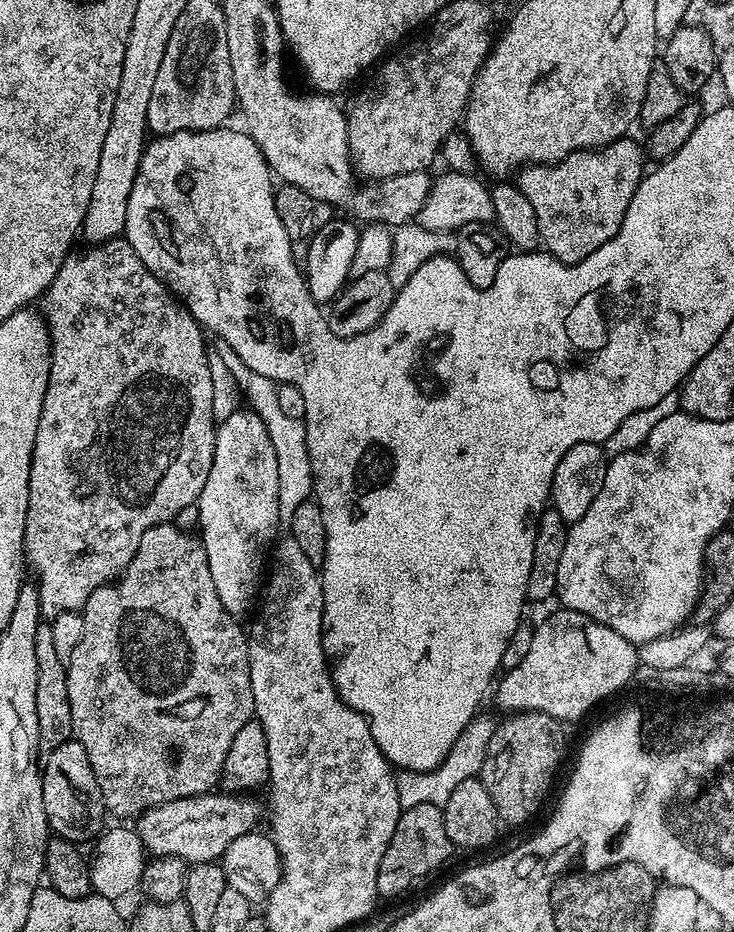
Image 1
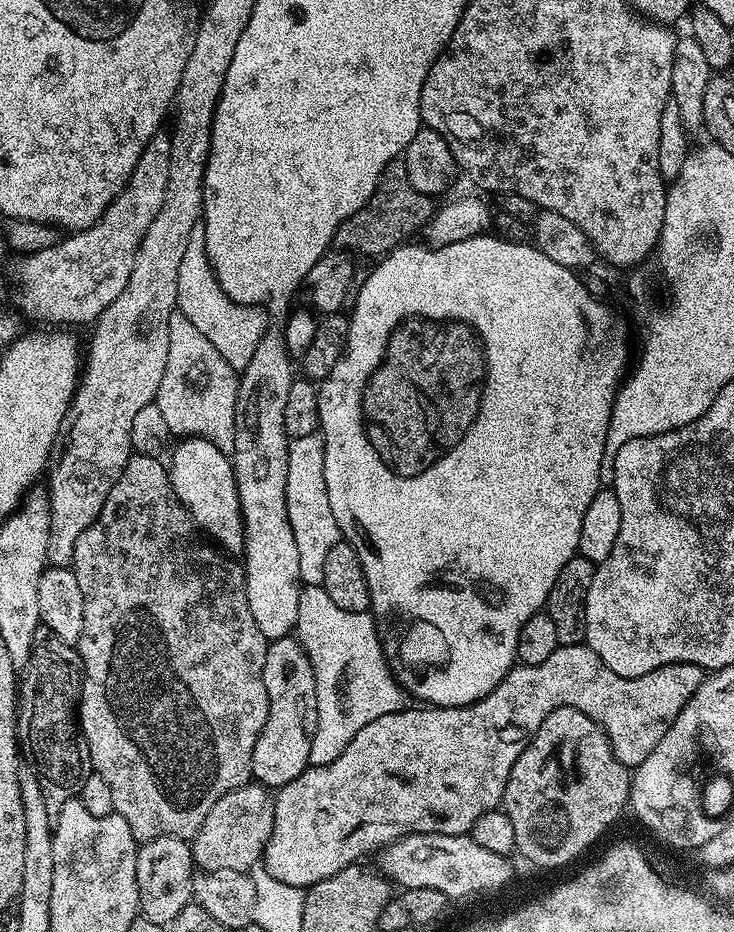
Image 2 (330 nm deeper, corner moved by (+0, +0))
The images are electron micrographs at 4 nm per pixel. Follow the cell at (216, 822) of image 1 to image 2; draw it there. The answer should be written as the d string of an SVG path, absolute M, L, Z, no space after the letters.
M587 643L562 644L554 650L554 654L550 654L550 658L546 658L546 662L513 666L504 675L502 682L498 682L498 686L494 686L494 690L490 690L490 694L486 694L486 698L473 704L467 704L465 708L438 708L435 706L412 708L412 706L406 706L401 712L391 712L384 714L382 718L374 718L374 722L366 722L366 726L362 726L362 730L358 730L358 734L354 734L350 746L346 746L346 750L342 750L342 754L338 754L338 758L334 758L334 762L321 768L309 766L301 776L294 778L294 782L290 782L285 788L279 789L275 793L272 802L274 810L272 833L268 839L268 845L264 848L262 866L270 875L278 878L278 882L286 882L295 888L307 890L313 884L338 874L343 868L363 861L363 856L368 856L371 852L372 855L379 853L380 849L387 848L389 844L393 844L395 840L401 840L404 836L413 834L463 836L471 833L474 822L478 822L478 818L482 818L482 814L501 807L506 782L510 778L510 770L514 766L514 762L518 762L518 754L522 754L522 750L526 750L526 746L530 742L530 738L534 738L538 726L542 726L542 722L546 722L546 718L550 718L550 714L554 714L554 710L559 708L582 710L582 714L586 714L586 718L594 721L608 736L608 741L612 744L618 762L622 762L625 768L634 770L642 762L646 762L646 758L653 752L654 746L658 746L658 742L662 742L662 734L666 734L666 730L672 725L674 718L678 718L682 706L686 706L686 702L690 702L690 698L696 693L700 683L704 681L705 675L705 669L696 664L671 664L662 666L650 674L642 674L638 678L622 678L618 674L614 674L614 670L610 670L610 666L606 666L602 662L602 658L598 658L598 654L594 654L594 650L588 648Z

